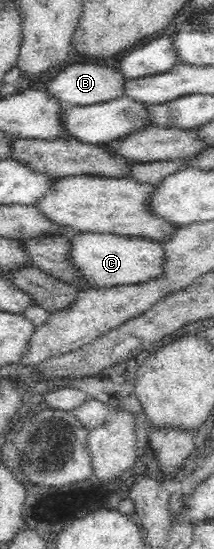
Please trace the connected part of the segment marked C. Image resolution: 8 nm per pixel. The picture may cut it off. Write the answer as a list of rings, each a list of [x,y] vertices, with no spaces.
[[[87,232],[73,237],[71,243],[75,264],[95,287],[149,283],[166,275],[166,249],[161,241],[143,236]]]

